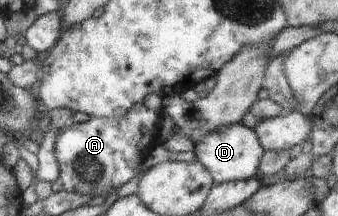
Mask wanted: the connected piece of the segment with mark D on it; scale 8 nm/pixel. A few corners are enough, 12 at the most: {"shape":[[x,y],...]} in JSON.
{"shape":[[242,123],[194,146],[215,184],[258,176],[264,154]]}

